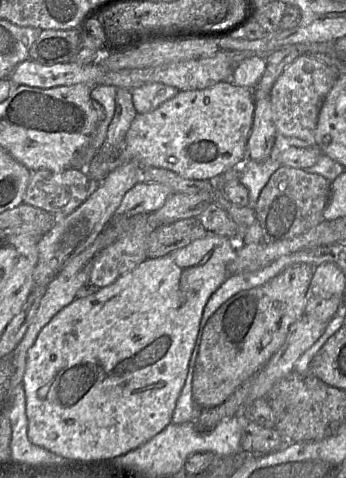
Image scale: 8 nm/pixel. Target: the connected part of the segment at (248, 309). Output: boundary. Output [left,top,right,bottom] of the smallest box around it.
[192,263,316,409]

